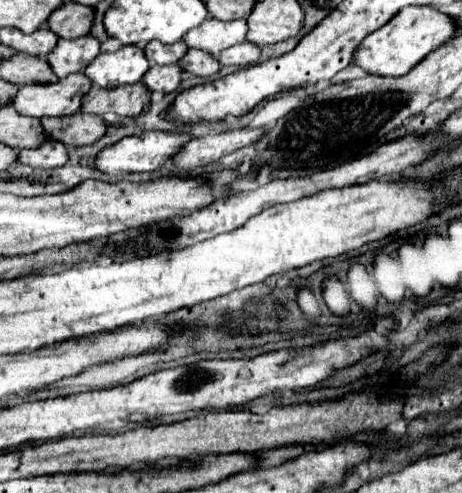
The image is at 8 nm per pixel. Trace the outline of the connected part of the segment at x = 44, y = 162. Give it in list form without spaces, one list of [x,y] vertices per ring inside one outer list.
[[[43,141],[39,147],[35,149],[21,149],[17,151],[17,161],[35,169],[55,169],[65,165],[65,161],[69,159],[65,145],[61,145],[59,141]]]

